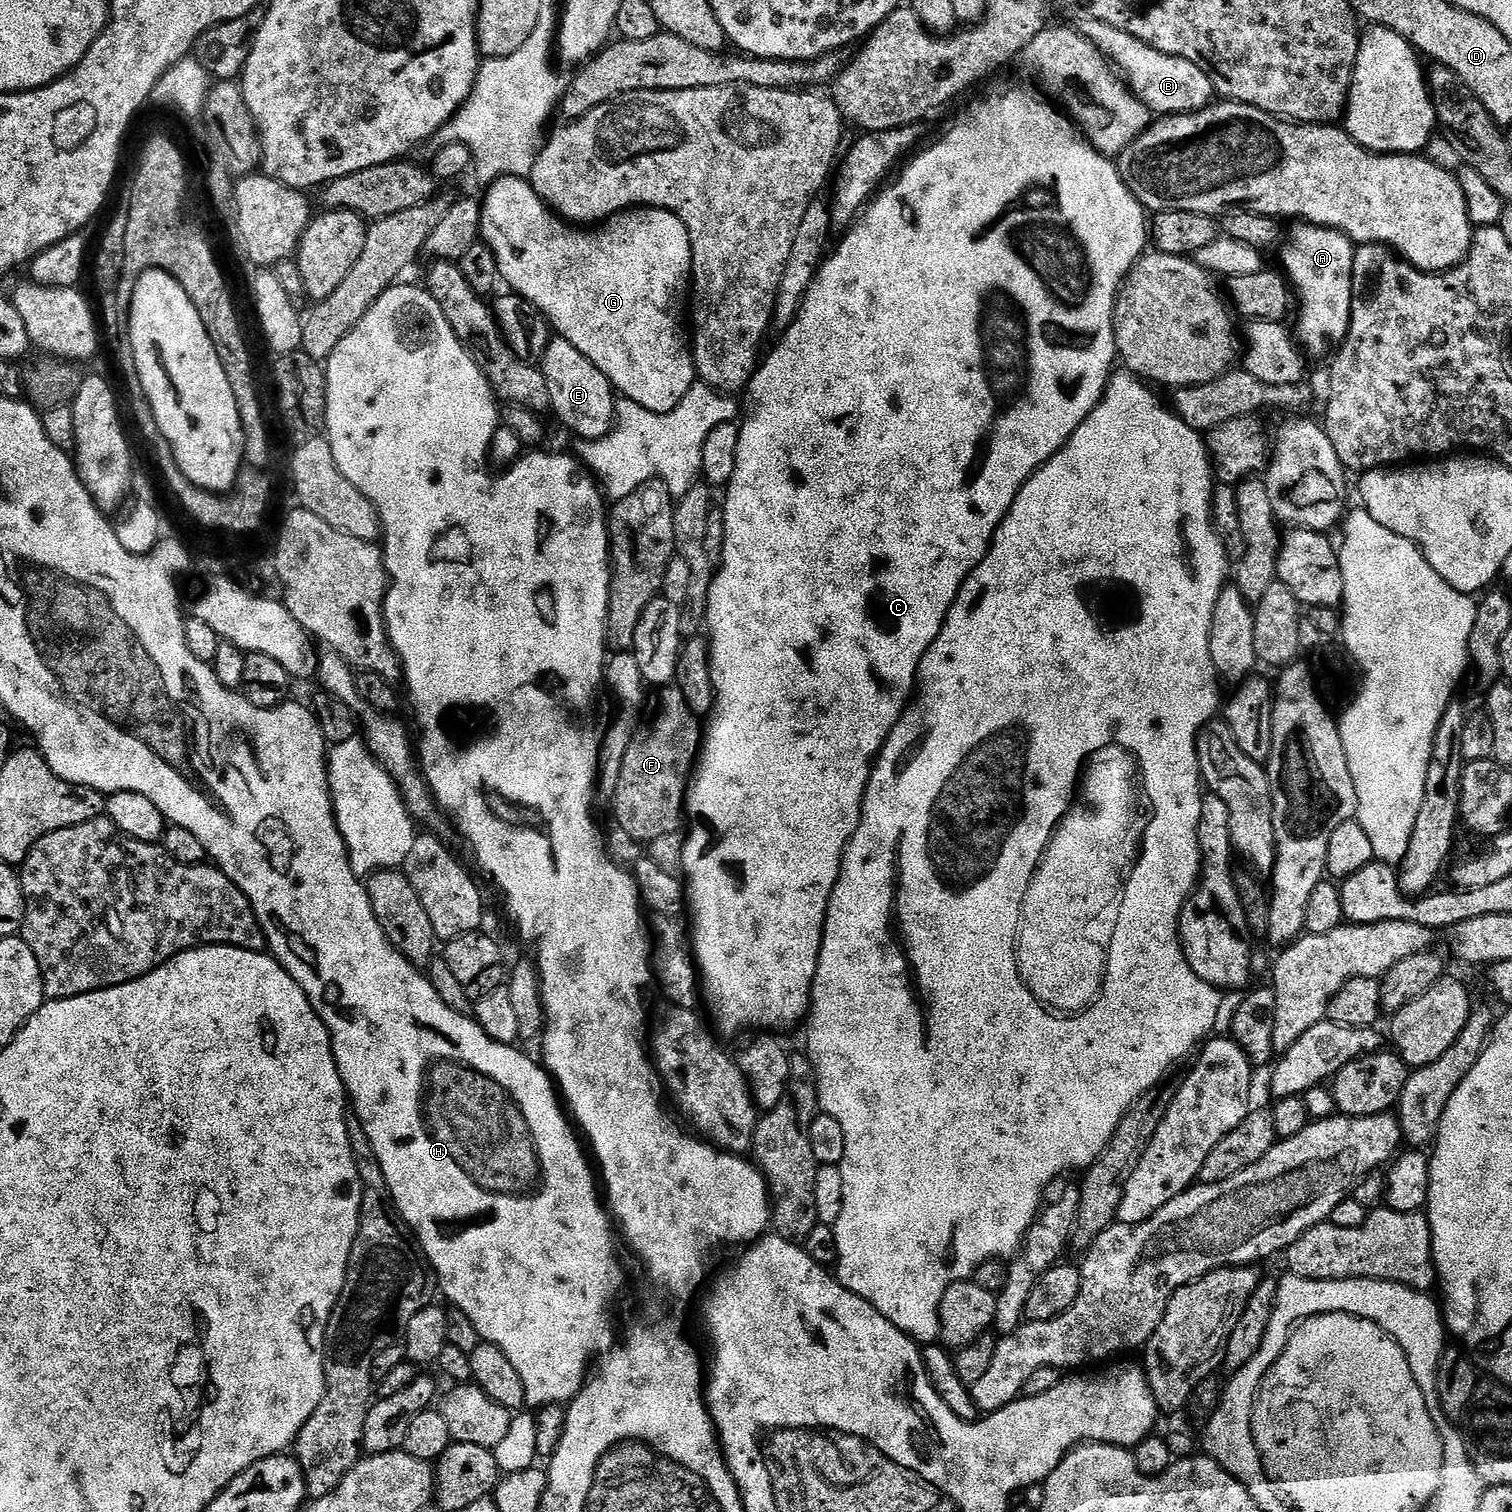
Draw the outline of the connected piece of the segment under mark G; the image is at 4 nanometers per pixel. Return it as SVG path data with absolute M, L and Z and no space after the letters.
M504 176L501 180L489 187L487 195L482 200L482 222L480 234L484 243L494 250L494 258L498 258L498 270L500 279L505 285L509 284L511 291L517 296L526 298L545 318L548 319L555 335L566 338L574 350L582 350L602 374L611 382L613 389L623 399L640 403L646 410L654 412L668 412L674 410L683 401L683 396L691 390L697 382L696 363L692 357L692 345L690 332L686 327L686 305L690 300L690 277L692 274L692 247L690 246L690 234L686 234L686 226L674 214L670 214L661 208L629 208L623 212L617 212L614 218L609 218L599 226L591 230L585 230L580 226L573 226L569 221L559 217L545 204L542 198L532 189L531 183L523 176Z

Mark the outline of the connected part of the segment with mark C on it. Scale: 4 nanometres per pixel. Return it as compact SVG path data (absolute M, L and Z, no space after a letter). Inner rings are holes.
M1035 87L1033 88L1004 88L1001 92L992 92L989 96L974 101L969 112L964 112L961 116L953 118L952 125L941 134L940 140L934 141L929 148L921 147L895 173L891 183L881 188L872 197L855 223L845 231L849 232L845 234L844 241L837 248L835 245L831 249L830 255L821 264L820 269L816 271L816 277L802 302L799 314L796 315L790 327L783 329L781 336L784 337L777 342L776 349L769 356L767 353L763 357L762 363L757 367L752 380L748 383L746 395L742 400L742 419L739 421L738 466L734 466L734 478L730 478L730 482L726 485L726 491L723 493L723 495L725 494L724 553L721 554L720 560L718 556L718 571L712 578L706 617L706 632L710 637L710 647L712 649L712 681L716 691L716 707L710 717L712 725L709 728L707 725L706 735L702 740L702 755L698 761L698 767L690 781L686 801L686 820L687 823L690 822L692 825L689 828L687 825L684 841L686 904L690 909L692 950L696 958L696 966L700 973L703 991L706 993L707 999L709 996L712 999L713 1006L716 1007L716 1016L720 1019L721 1029L719 1028L719 1031L721 1033L723 1033L722 1031L740 1032L743 1028L760 1028L756 1030L792 1028L799 1020L801 1023L807 1017L812 1006L814 978L820 965L820 947L824 937L824 919L828 913L828 899L832 897L832 891L840 877L844 851L848 849L848 843L852 841L852 836L860 825L860 815L864 805L866 786L872 773L872 765L876 763L876 757L884 749L884 743L888 741L888 735L892 733L894 726L900 721L904 709L908 707L914 695L916 675L920 669L922 658L926 654L926 650L930 650L934 638L938 638L938 634L950 614L950 606L954 606L966 578L986 558L988 547L992 545L992 539L996 537L1000 523L1006 518L1014 498L1020 493L1026 481L1054 454L1058 454L1058 450L1062 450L1062 446L1066 446L1066 442L1074 434L1074 430L1078 430L1078 426L1082 426L1082 422L1086 422L1086 418L1094 410L1094 406L1098 406L1098 402L1104 396L1104 387L1108 385L1108 379L1112 376L1114 365L1118 360L1116 339L1114 338L1116 295L1120 293L1120 286L1130 274L1130 270L1139 262L1141 256L1149 247L1150 216L1144 205L1140 203L1140 199L1128 189L1126 182L1120 177L1119 167L1109 157L1103 156L1086 139L1085 133L1077 127L1071 116L1061 111L1047 95L1041 94Z

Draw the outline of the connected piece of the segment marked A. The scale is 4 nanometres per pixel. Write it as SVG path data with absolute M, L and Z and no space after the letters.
M1303 222L1293 225L1289 232L1287 229L1286 239L1279 245L1278 253L1279 267L1288 277L1298 301L1294 335L1309 357L1327 357L1348 337L1348 327L1352 321L1352 275L1357 245L1345 232L1336 228Z

